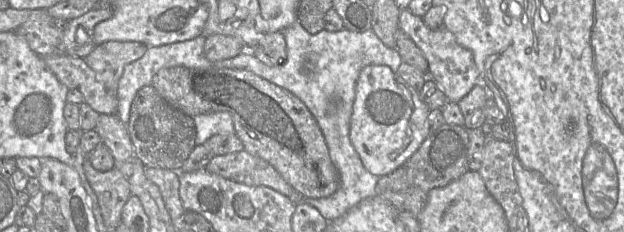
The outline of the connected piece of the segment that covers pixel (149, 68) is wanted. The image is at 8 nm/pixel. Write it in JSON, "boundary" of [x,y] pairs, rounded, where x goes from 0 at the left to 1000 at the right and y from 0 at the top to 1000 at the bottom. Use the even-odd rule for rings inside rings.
{"boundary":[[[319,151],[306,172],[280,181],[274,190],[236,203],[232,233],[221,259],[204,276],[191,349],[188,418],[189,461],[188,496],[194,522],[204,539],[208,504],[208,466],[212,435],[229,371],[242,366],[247,323],[260,293],[295,284],[300,293],[335,289],[338,272],[327,241],[327,190],[330,159]]]}

